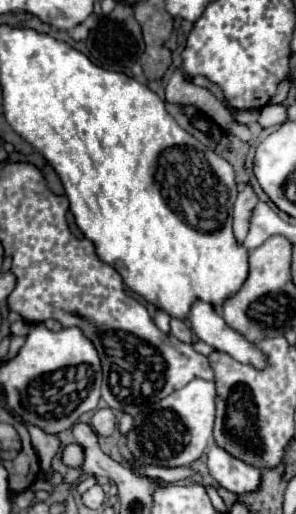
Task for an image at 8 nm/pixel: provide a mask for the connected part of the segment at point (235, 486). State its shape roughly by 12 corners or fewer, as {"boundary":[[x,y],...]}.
{"boundary":[[209,447],[211,477],[231,493],[253,493],[261,471]]}

